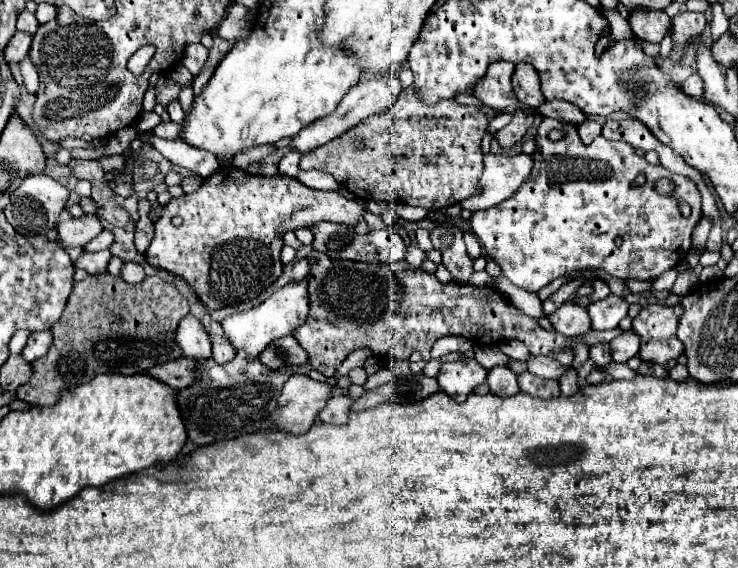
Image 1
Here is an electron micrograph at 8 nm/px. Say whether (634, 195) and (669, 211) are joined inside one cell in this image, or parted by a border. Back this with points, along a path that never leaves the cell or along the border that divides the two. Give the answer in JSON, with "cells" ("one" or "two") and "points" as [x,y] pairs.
{"cells":"one","points":[[643,198],[651,193]]}

